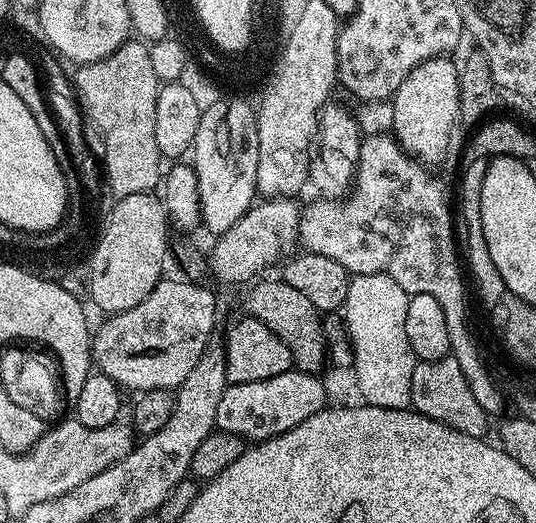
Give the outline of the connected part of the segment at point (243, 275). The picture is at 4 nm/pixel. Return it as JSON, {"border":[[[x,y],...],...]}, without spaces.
{"border":[[[292,197],[258,201],[231,228],[216,235],[217,243],[214,244],[209,258],[207,254],[207,266],[208,269],[209,266],[213,269],[214,276],[221,282],[249,284],[262,275],[259,273],[268,266],[276,267],[282,260],[288,259],[298,247],[301,223],[302,207],[293,202],[296,201]]]}

